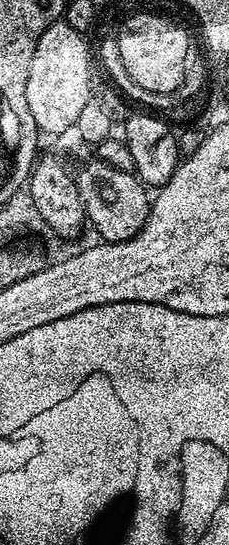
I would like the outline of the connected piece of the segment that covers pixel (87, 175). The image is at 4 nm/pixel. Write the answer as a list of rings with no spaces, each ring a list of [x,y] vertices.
[[[91,158],[79,172],[76,172],[80,202],[86,207],[89,227],[99,232],[101,239],[108,244],[119,244],[133,238],[144,226],[150,213],[152,196],[147,185],[143,184],[133,172],[116,170],[108,162]]]

